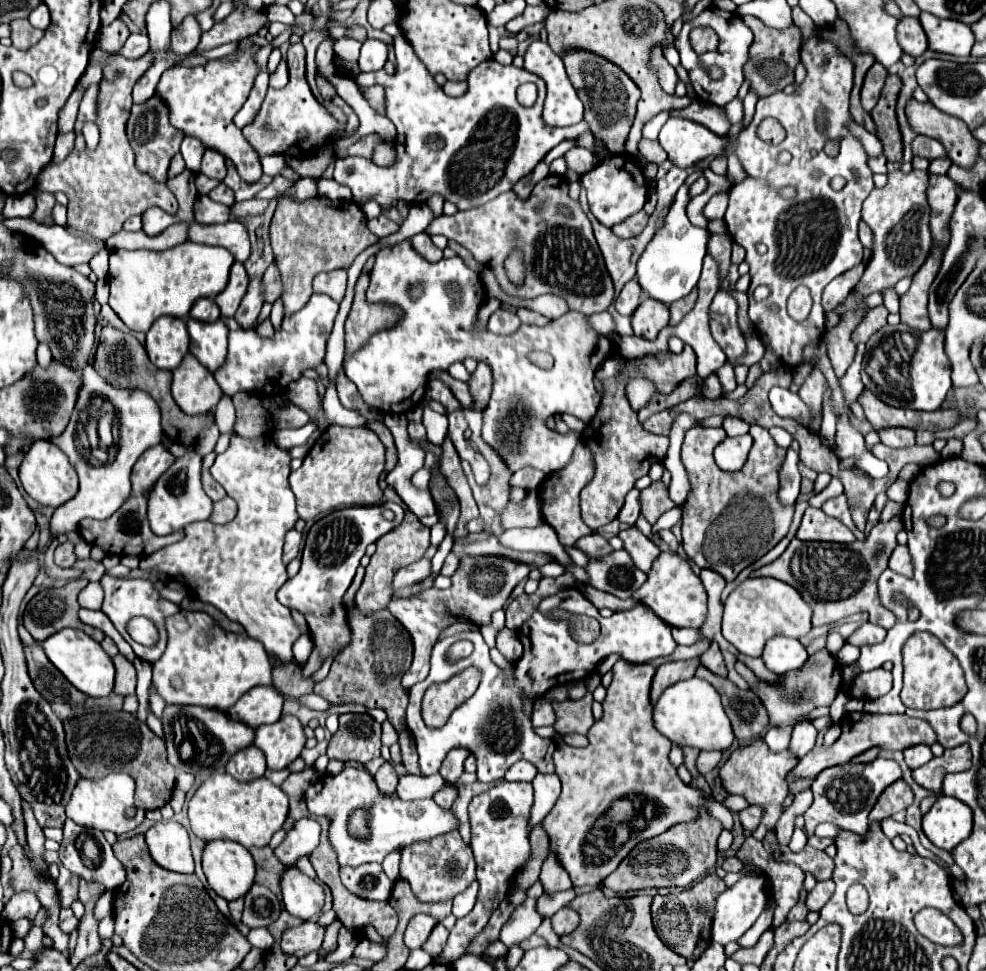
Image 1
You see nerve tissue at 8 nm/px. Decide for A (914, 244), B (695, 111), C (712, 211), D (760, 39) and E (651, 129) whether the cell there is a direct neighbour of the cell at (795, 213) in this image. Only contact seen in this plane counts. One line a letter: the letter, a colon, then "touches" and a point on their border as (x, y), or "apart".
A: touches (863, 203)
B: touches (700, 123)
C: touches (727, 205)
D: touches (800, 53)
E: touches (661, 127)

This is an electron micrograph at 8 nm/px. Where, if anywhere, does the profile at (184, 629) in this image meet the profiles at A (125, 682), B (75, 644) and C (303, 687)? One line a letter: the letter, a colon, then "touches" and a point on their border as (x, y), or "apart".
A: apart
B: apart
C: touches (271, 674)

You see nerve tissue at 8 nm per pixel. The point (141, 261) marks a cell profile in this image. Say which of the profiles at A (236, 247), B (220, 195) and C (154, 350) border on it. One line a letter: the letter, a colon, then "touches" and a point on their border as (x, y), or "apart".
A: touches (213, 245)
B: apart
C: touches (162, 316)

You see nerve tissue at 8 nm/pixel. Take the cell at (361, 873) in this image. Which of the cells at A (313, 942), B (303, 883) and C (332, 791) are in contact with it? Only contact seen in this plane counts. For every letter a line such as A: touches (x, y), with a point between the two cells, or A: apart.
A: apart
B: apart
C: touches (361, 864)

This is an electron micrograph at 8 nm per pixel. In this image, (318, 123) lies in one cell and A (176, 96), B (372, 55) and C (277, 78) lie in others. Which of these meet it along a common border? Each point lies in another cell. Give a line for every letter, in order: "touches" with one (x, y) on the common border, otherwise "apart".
A: touches (250, 143)
B: apart
C: touches (288, 77)

